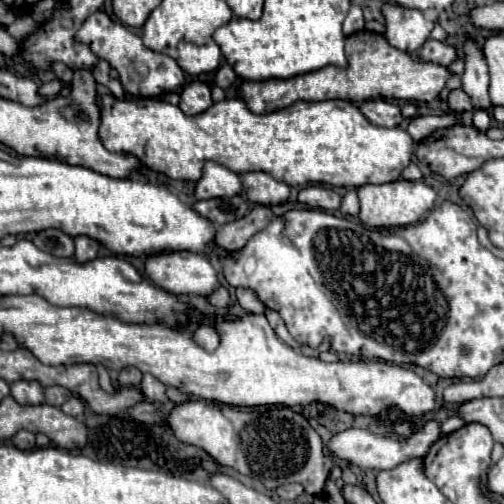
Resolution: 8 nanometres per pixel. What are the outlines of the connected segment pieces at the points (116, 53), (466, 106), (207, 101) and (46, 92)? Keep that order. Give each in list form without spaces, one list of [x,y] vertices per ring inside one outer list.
[[[103,11],[93,13],[77,31],[75,35],[77,43],[85,43],[89,45],[89,49],[99,57],[105,59],[113,69],[119,71],[119,81],[123,83],[127,93],[139,93],[133,97],[161,97],[165,93],[179,93],[185,85],[185,73],[183,69],[177,65],[175,59],[167,57],[167,55],[159,55],[153,53],[151,49],[143,47],[141,39],[137,35],[133,35],[127,27],[123,27],[121,23],[111,21]]]
[[[455,89],[449,93],[449,109],[455,113],[465,113],[465,111],[473,111],[473,103],[471,97],[463,91],[463,89]]]
[[[193,81],[181,91],[179,109],[185,115],[199,115],[199,113],[207,111],[211,105],[213,105],[213,101],[211,101],[209,85],[205,85],[201,81]]]
[[[54,79],[50,82],[42,84],[39,87],[39,93],[41,93],[41,95],[43,95],[45,97],[52,98],[60,93],[61,88],[62,88],[62,84],[61,84],[60,80]]]

